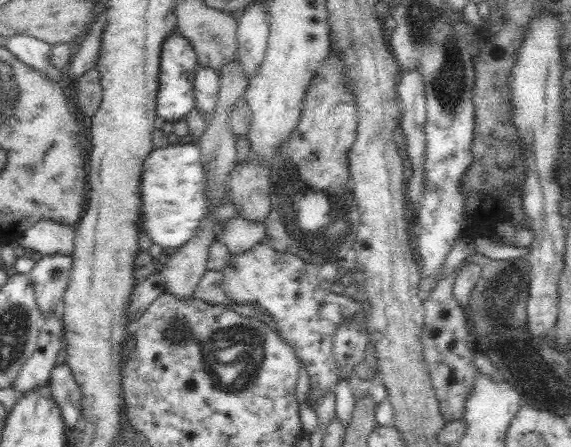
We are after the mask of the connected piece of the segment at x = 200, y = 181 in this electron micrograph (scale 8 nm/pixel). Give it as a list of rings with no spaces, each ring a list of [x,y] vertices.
[[[171,140],[165,148],[154,148],[143,164],[143,178],[141,178],[141,208],[140,227],[151,237],[151,244],[159,244],[162,248],[179,248],[187,244],[197,232],[210,212],[210,200],[207,199],[207,177],[201,158],[199,145],[190,141]]]

